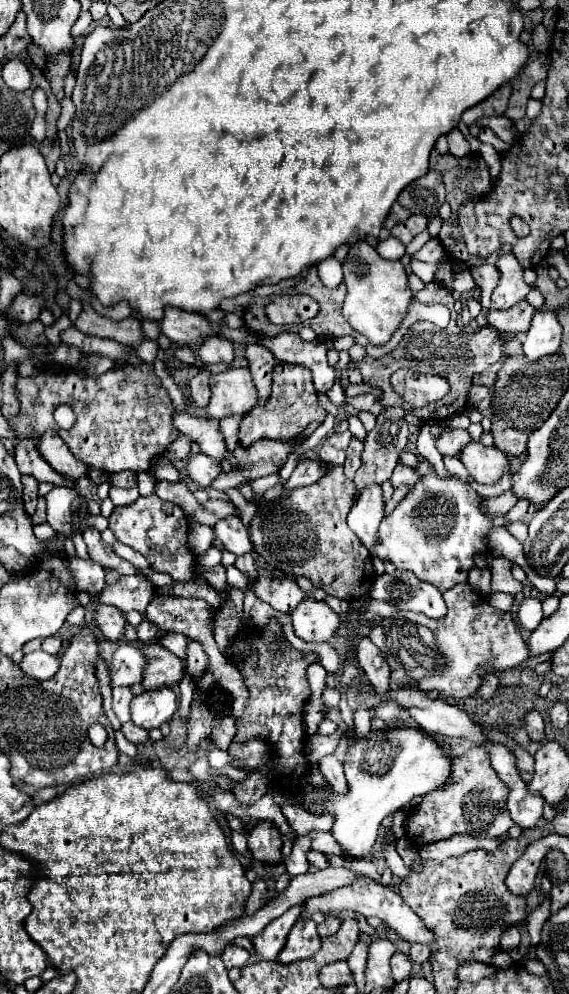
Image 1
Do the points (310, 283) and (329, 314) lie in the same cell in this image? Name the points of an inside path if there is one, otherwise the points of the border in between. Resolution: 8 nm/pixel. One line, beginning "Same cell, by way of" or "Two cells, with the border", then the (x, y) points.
Same cell, by way of (311, 291), (323, 302)

